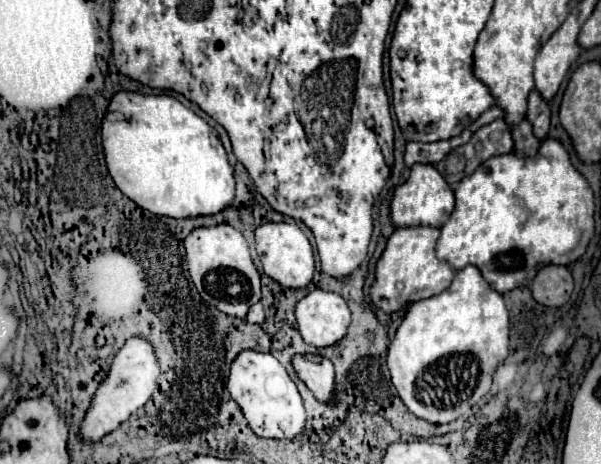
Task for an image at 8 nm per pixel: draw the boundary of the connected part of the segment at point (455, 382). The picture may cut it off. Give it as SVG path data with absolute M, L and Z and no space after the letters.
M467 265L465 269L457 271L457 275L455 275L455 279L453 279L453 283L451 283L449 289L445 289L443 293L439 293L435 297L429 297L429 299L423 299L423 301L417 301L413 305L409 305L409 309L407 309L407 313L405 313L405 317L403 317L403 321L401 321L395 337L393 337L393 341L389 343L387 367L389 367L389 373L391 373L391 383L397 389L397 395L401 397L401 401L405 403L405 407L417 419L423 419L423 421L427 421L431 425L443 425L443 423L451 423L451 421L459 419L461 415L465 415L483 395L489 393L491 381L493 381L493 373L495 373L497 365L507 359L507 355L509 355L509 311L507 311L507 307L503 303L503 297L485 283L485 279L481 277L481 271L477 267Z

